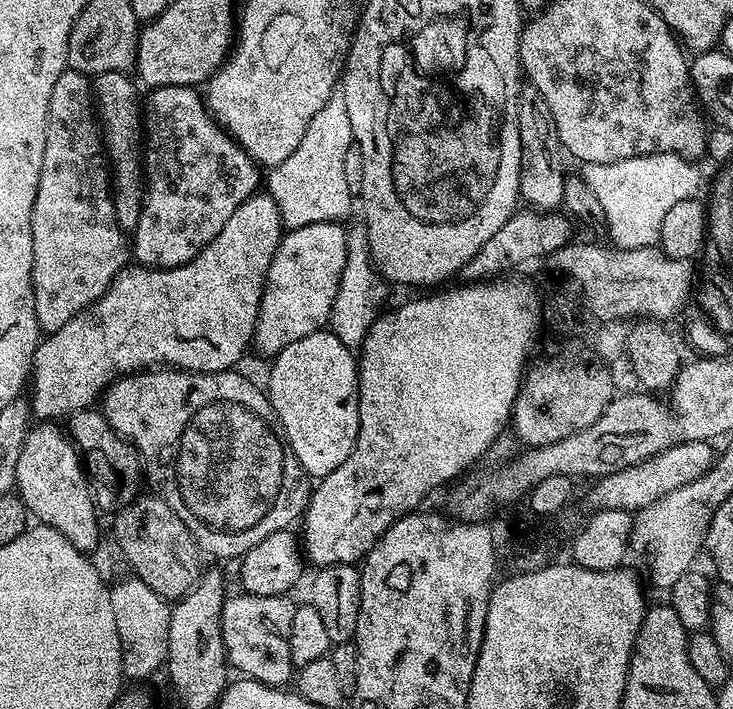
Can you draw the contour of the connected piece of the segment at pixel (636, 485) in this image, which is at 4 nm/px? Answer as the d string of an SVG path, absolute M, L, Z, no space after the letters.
M695 440L685 444L676 444L673 448L662 450L649 460L635 464L629 468L618 470L609 476L599 477L596 484L588 492L588 500L596 508L610 510L626 510L635 513L641 508L650 506L659 496L670 494L670 490L678 490L678 486L686 486L694 482L702 474L706 474L714 463L713 445L707 440Z

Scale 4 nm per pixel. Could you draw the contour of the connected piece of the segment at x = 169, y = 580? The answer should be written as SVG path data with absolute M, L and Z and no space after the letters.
M140 496L133 504L122 509L114 520L114 536L125 560L132 567L131 575L146 582L146 586L150 586L150 590L154 590L154 594L158 594L162 599L169 602L181 600L199 582L202 575L202 553L196 547L196 539L192 537L190 530L186 530L186 522L182 522L182 518L178 518L174 510L170 510L170 506L161 496Z

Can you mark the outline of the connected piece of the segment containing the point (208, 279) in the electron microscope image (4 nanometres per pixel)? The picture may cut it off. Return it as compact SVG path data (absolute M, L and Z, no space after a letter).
M257 194L246 198L246 202L242 202L242 206L238 206L238 210L234 210L234 214L230 214L230 222L226 222L226 226L222 226L222 230L218 230L215 238L190 262L186 262L182 266L174 266L173 268L125 266L112 279L111 286L85 312L80 312L74 318L70 318L70 322L66 322L58 331L45 335L41 339L40 345L36 348L36 353L32 359L32 370L30 373L30 392L32 388L30 407L33 417L40 422L52 422L57 419L55 416L67 418L74 412L91 409L95 405L92 403L95 400L97 403L103 397L104 392L113 380L119 380L121 376L127 376L129 372L152 370L157 366L167 366L173 370L183 370L185 372L227 372L235 369L239 365L236 363L243 358L244 351L250 348L252 344L252 335L256 329L256 319L258 318L258 310L262 302L262 294L264 293L264 279L270 270L270 262L278 250L280 240L284 237L285 231L286 229L282 218L278 214L278 206L274 202L274 198L267 194Z

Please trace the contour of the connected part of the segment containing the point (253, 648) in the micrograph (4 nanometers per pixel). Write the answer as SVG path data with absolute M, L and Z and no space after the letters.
M241 591L240 596L229 595L222 606L222 638L224 649L228 655L228 663L236 668L241 677L257 680L263 684L284 686L293 679L294 665L290 658L290 625L294 618L297 605L292 601L291 595L259 596Z

